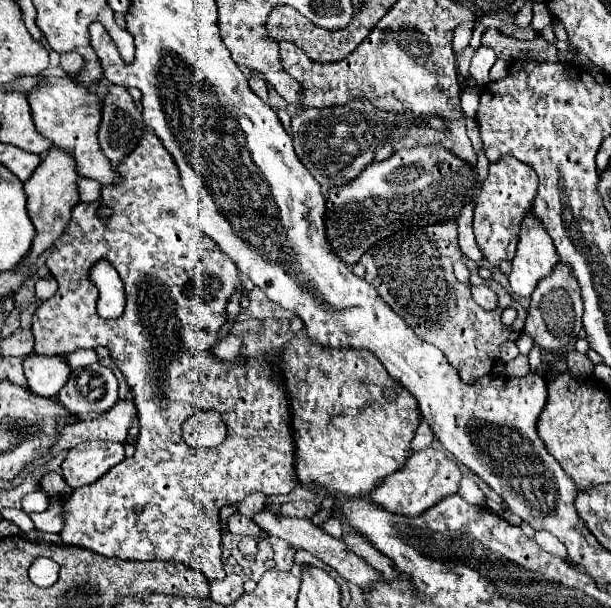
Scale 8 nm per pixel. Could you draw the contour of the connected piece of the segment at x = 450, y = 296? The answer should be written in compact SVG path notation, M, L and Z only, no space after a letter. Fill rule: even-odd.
M455 218L427 226L413 226L403 230L401 234L383 238L373 244L359 262L367 270L365 280L375 286L383 302L393 312L397 312L421 340L437 346L445 354L449 364L459 372L459 378L465 382L473 382L485 374L491 374L491 368L499 358L499 346L507 340L517 340L523 332L527 310L519 302L515 302L511 294L495 280L483 280L483 284L493 288L493 292L497 294L497 308L483 310L473 302L471 284L481 284L481 278L477 274L479 266L459 250ZM455 260L467 264L471 272L469 286L457 282L453 274ZM509 306L517 310L517 318L511 326L505 326L501 322L501 312Z

